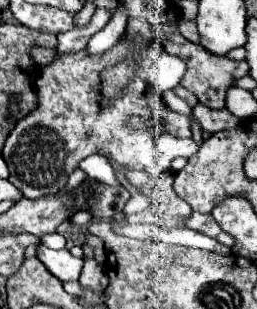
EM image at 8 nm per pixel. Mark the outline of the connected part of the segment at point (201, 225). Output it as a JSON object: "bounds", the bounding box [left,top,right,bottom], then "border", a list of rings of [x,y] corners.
{"bounds":[186,212,236,246],"border":[[[192,212],[190,214],[190,218],[186,220],[186,226],[188,228],[192,228],[192,230],[196,230],[196,232],[202,232],[202,234],[206,234],[206,236],[210,236],[210,238],[216,238],[220,244],[224,244],[224,246],[234,246],[236,244],[236,240],[230,236],[230,234],[226,234],[214,220],[212,220],[212,216],[210,214],[196,214],[196,212]]]}

